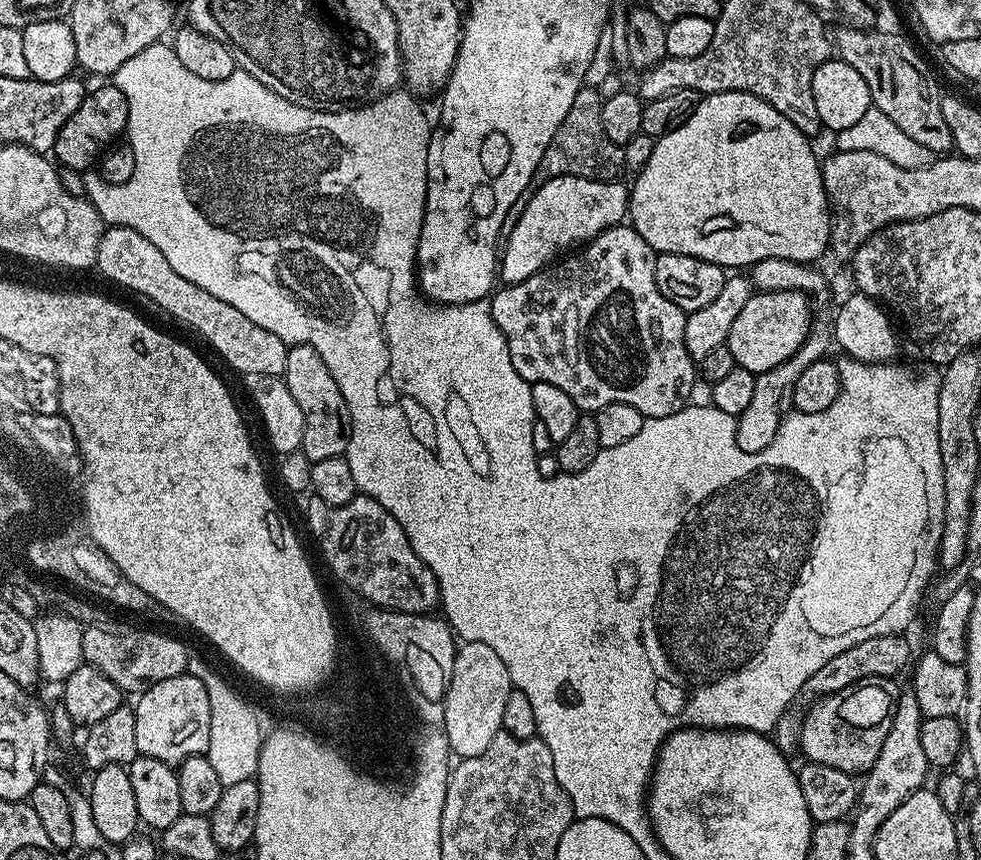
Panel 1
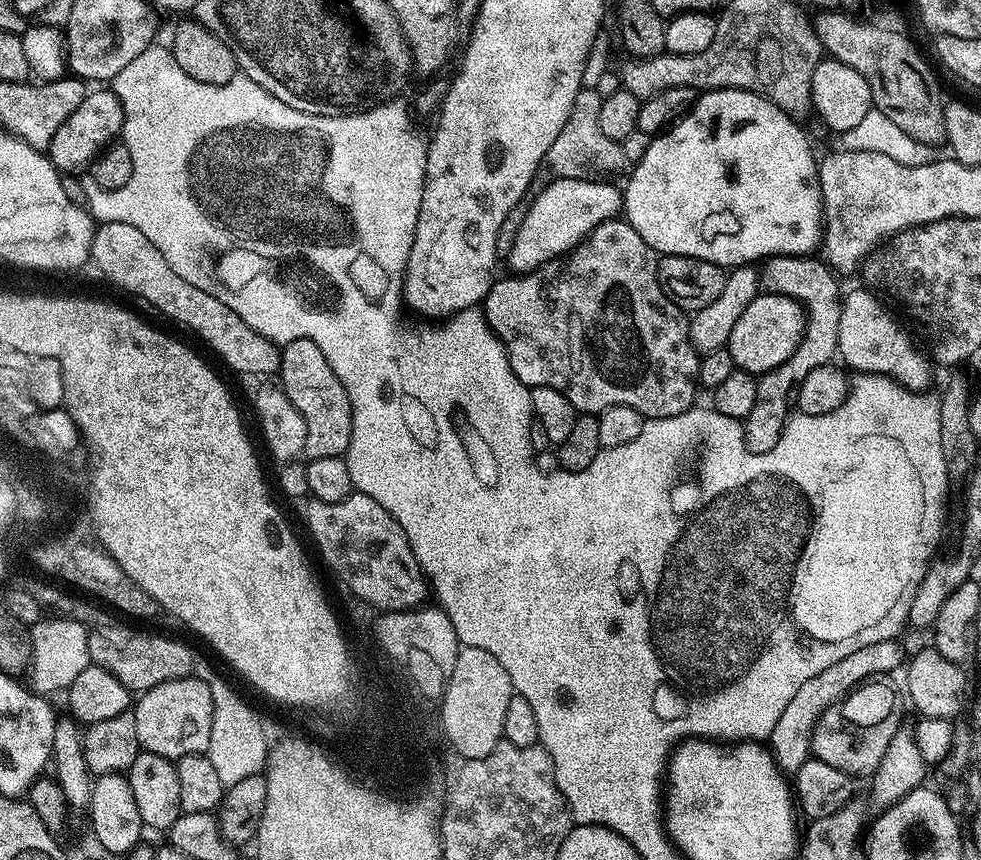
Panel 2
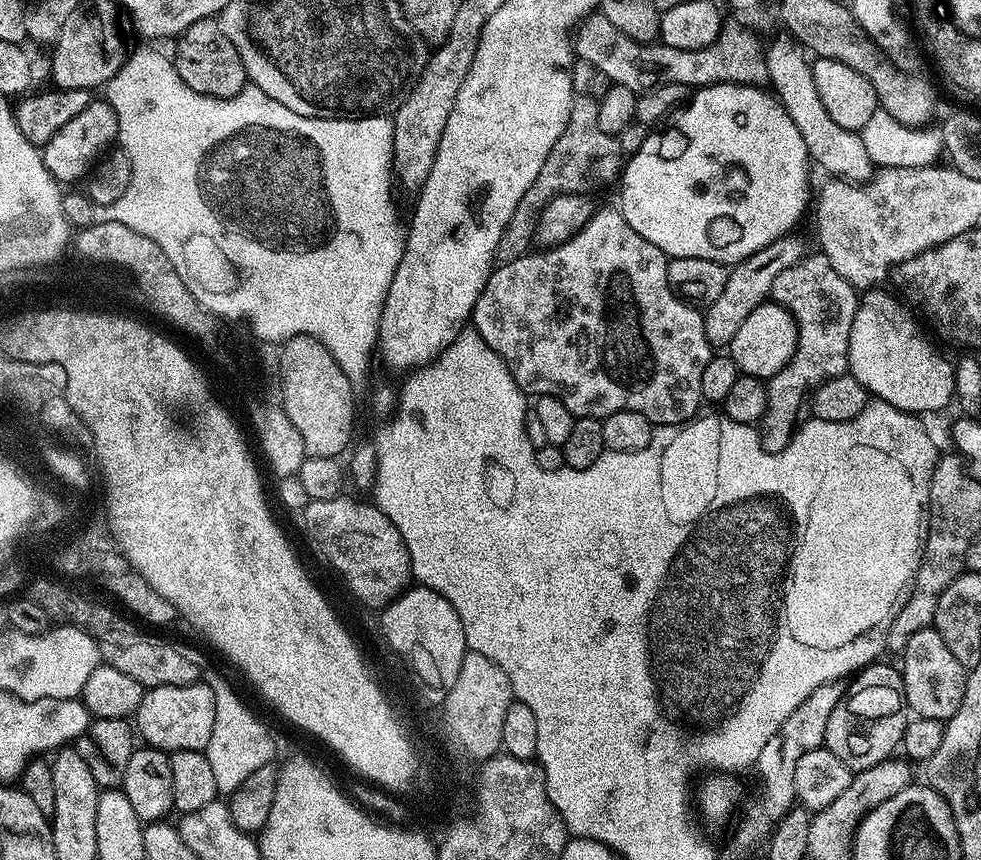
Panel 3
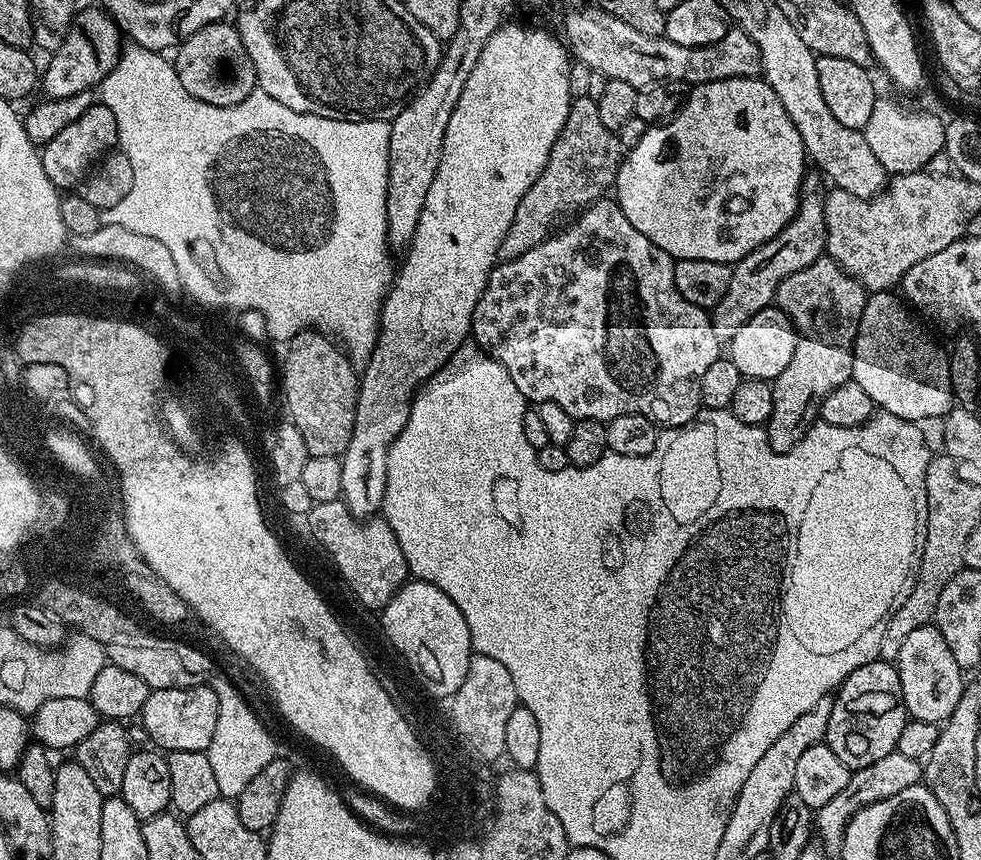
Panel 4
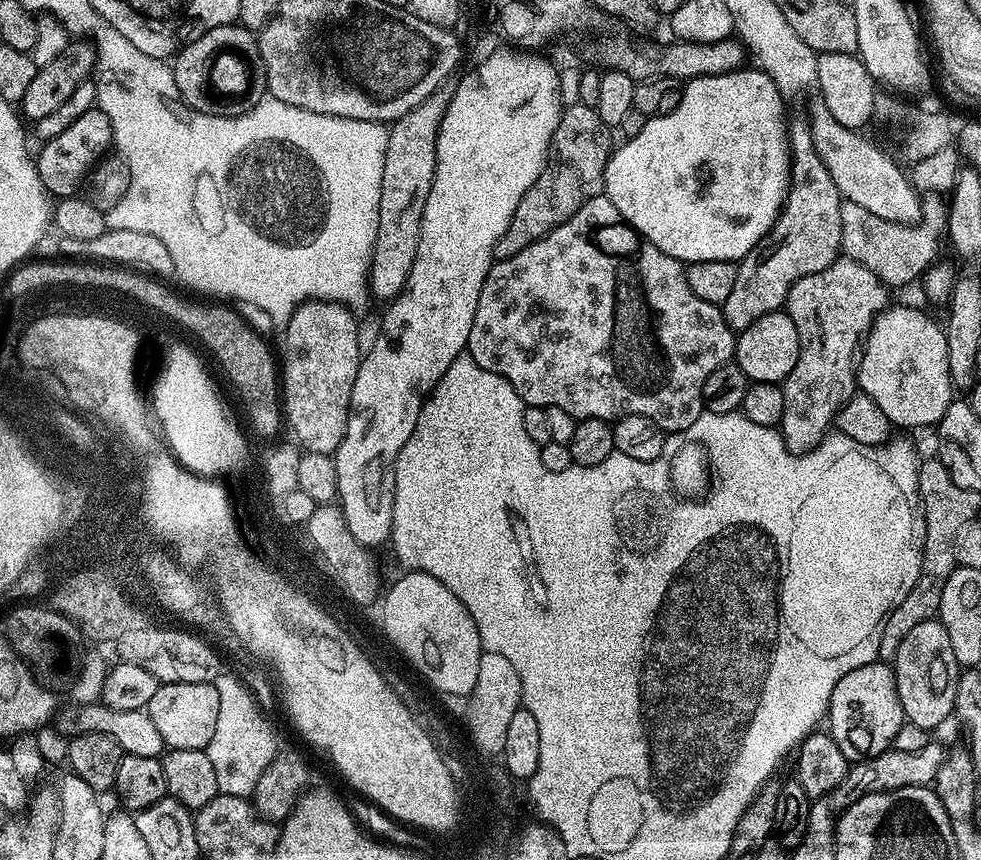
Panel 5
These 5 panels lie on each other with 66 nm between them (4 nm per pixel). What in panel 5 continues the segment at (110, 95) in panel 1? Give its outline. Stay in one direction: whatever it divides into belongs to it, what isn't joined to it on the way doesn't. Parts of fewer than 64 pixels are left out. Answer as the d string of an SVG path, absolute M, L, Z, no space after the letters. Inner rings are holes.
M99 106L86 110L86 114L82 114L73 124L66 126L66 130L58 134L58 138L43 141L41 148L44 149L41 150L40 156L35 157L35 161L45 192L56 198L77 195L81 191L82 181L113 144L110 118Z

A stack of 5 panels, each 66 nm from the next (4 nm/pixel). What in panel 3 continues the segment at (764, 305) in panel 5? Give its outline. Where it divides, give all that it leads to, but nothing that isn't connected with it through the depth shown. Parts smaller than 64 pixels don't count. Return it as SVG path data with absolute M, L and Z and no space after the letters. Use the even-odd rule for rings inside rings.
M789 234L780 240L770 242L770 246L758 250L753 256L747 256L729 271L722 294L718 294L718 298L714 298L714 302L703 309L704 330L713 349L724 350L731 345L734 334L738 334L742 322L746 322L746 318L754 314L756 307L771 297L774 278L782 270L786 270L786 266L794 266L794 262L801 260L805 254L803 242L796 234Z

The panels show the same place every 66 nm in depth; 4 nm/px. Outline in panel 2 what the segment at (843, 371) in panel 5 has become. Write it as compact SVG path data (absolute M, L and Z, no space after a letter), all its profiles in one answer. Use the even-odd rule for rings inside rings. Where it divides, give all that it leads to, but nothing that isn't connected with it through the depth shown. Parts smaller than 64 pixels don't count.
M811 255L773 256L759 269L760 286L764 292L776 292L779 296L789 296L800 303L806 313L804 336L800 344L774 370L763 373L758 379L758 399L754 410L742 422L744 425L744 445L751 452L772 452L784 434L784 423L788 421L794 408L794 397L802 378L812 370L833 363L838 356L838 326L842 318L842 291L837 273L825 263Z

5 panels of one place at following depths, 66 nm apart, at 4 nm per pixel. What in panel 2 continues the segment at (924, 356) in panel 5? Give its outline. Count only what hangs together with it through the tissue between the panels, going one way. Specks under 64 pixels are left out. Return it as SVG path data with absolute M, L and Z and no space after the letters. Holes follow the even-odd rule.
M856 288L849 296L847 293L843 297L842 318L838 326L839 359L844 359L843 363L853 373L887 377L910 393L923 393L927 389L924 387L932 380L933 365L929 357L925 353L924 357L912 345L912 340L904 333L903 326L888 313L887 306L879 300L881 297L875 291L864 288Z

